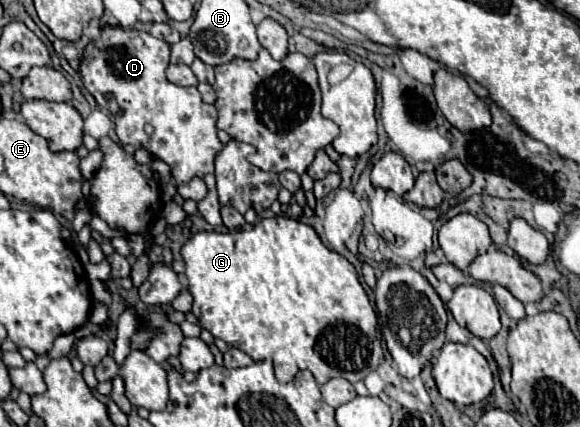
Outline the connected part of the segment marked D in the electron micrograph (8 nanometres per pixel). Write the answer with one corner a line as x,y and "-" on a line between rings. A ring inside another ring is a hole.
104,27
98,41
92,41
80,65
80,75
84,79
84,87
94,95
100,107
108,109
114,115
116,133
122,145
130,143
136,149
146,149
150,155
162,159
176,183
186,183
194,177
204,177
214,173
214,159
222,151
222,143
216,135
218,113
214,105
206,105
196,87
180,87
166,79
164,71
170,59
170,45
166,41
158,41
150,33
142,31
126,31
120,27

